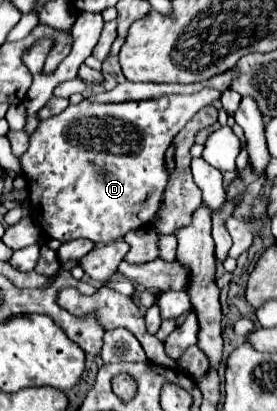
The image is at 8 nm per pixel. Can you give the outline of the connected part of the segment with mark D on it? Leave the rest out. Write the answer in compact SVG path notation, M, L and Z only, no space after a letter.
M204 89L196 95L166 95L164 99L150 99L148 103L110 103L98 105L84 99L78 105L70 105L60 115L42 121L30 135L30 147L20 157L22 173L30 189L30 207L34 219L40 223L42 233L60 243L72 239L90 239L98 243L112 243L124 237L128 231L150 225L160 211L162 195L166 191L170 171L166 169L166 149L174 135L198 113L202 107L220 99L220 91Z

